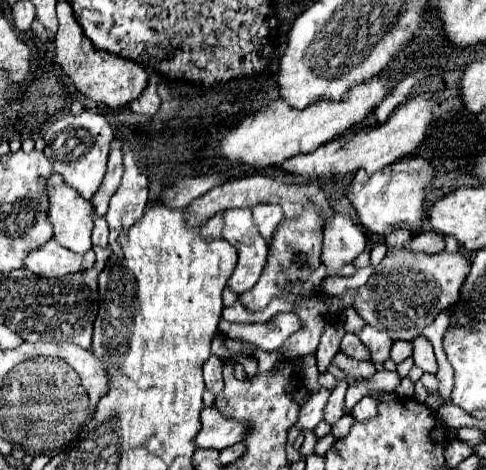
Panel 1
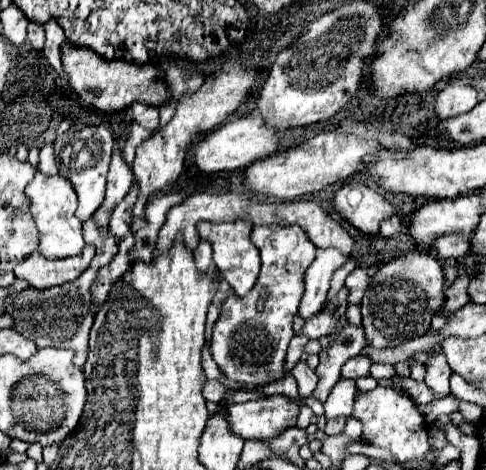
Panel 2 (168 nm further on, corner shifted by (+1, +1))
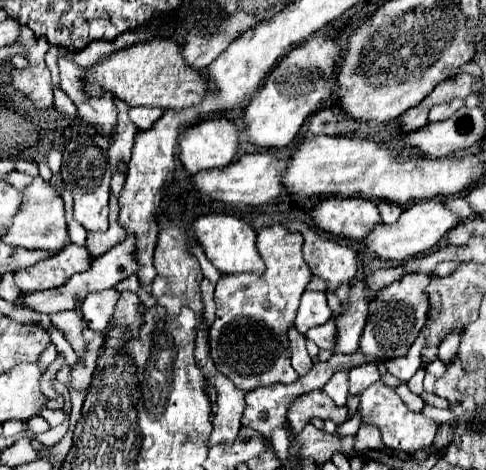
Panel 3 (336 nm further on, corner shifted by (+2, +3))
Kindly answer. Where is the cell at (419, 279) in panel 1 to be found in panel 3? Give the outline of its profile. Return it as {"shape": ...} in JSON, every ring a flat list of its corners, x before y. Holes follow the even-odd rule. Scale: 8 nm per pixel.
{"shape":[[409,274,399,282,393,282,391,286,383,288,379,296,369,306,369,318,367,326,363,330,359,350,365,352,365,356,379,356,383,360,405,356,419,336,421,328,427,322,427,310,429,300,425,294,425,288,429,284,427,274]]}

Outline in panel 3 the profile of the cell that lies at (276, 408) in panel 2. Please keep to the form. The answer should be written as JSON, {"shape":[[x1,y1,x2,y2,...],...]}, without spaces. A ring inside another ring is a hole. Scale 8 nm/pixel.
{"shape":[[323,390,299,396,297,400,293,400,293,404,289,404,287,420,291,422,295,434,301,432,301,428,305,428,305,424,309,424,313,418,333,420,335,424,343,424,349,420,349,410,347,406,333,404,333,400,325,396]]}

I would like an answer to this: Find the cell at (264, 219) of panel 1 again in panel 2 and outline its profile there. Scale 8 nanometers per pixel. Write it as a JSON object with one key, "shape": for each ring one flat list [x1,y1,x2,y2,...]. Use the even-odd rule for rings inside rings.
{"shape":[[254,226,252,242,262,256,262,270,256,286,244,298,228,296,212,334,212,358,220,370,234,382,264,384,282,378,286,348,294,336,292,318,304,294,304,272,312,264,316,246,306,238,300,226],[262,286,268,288,264,310,256,310]]}

